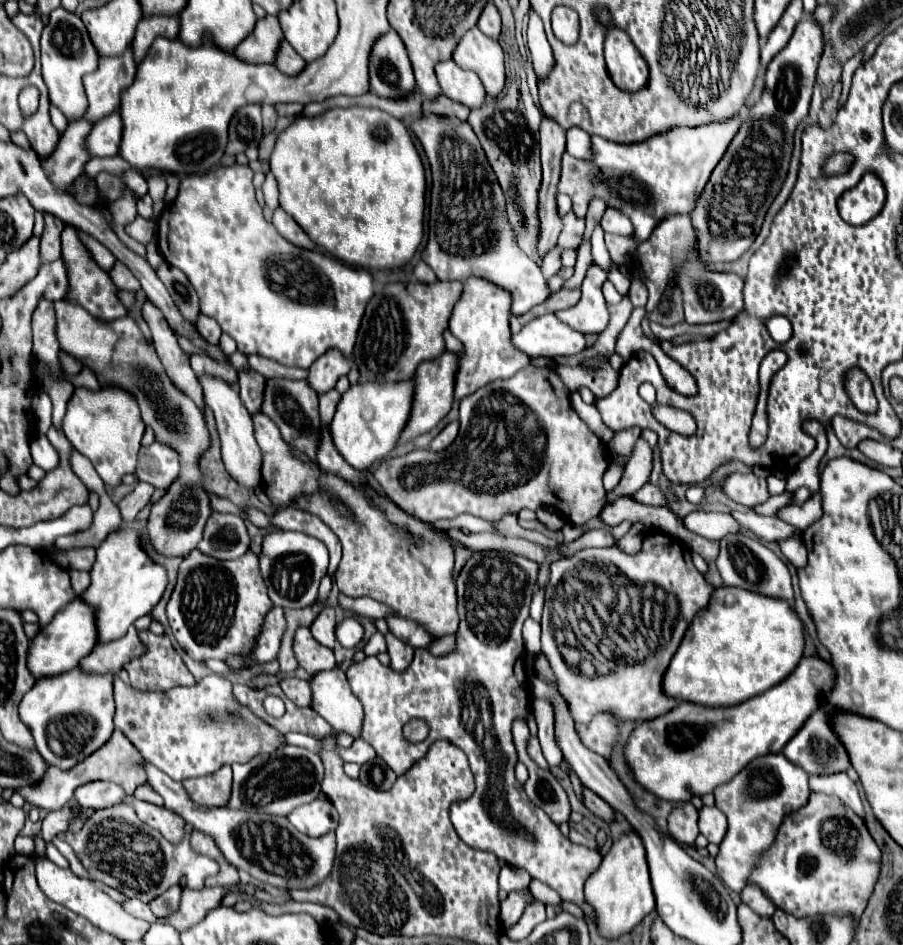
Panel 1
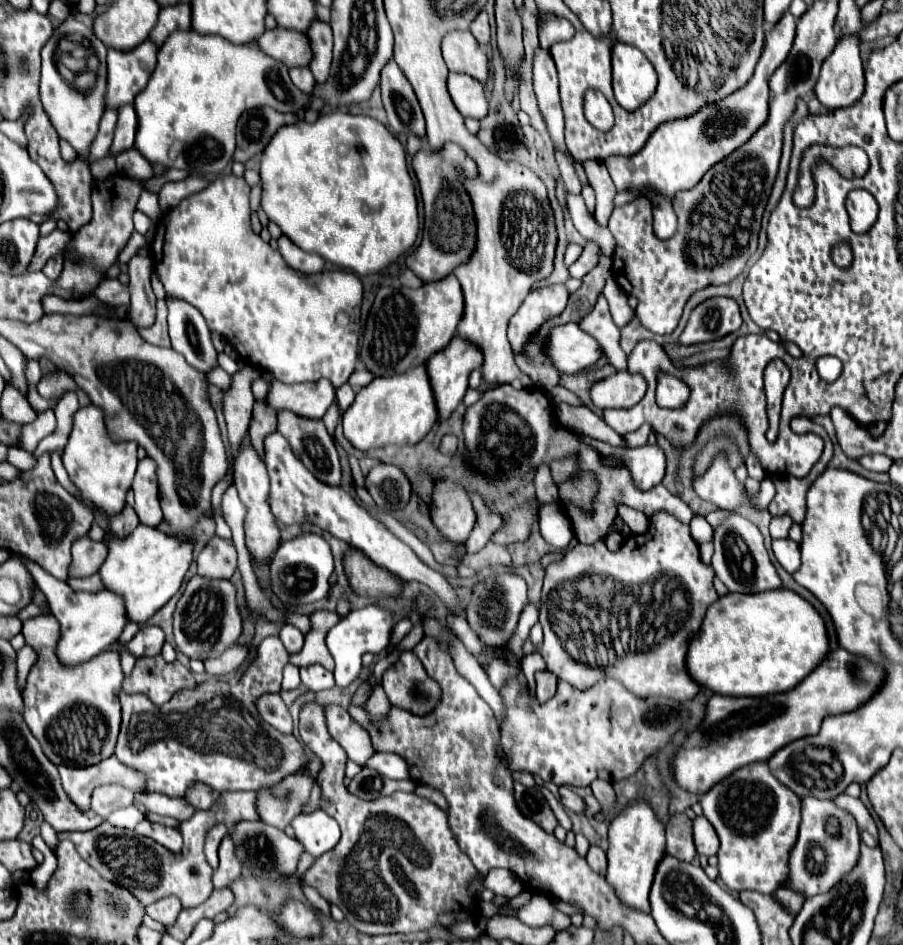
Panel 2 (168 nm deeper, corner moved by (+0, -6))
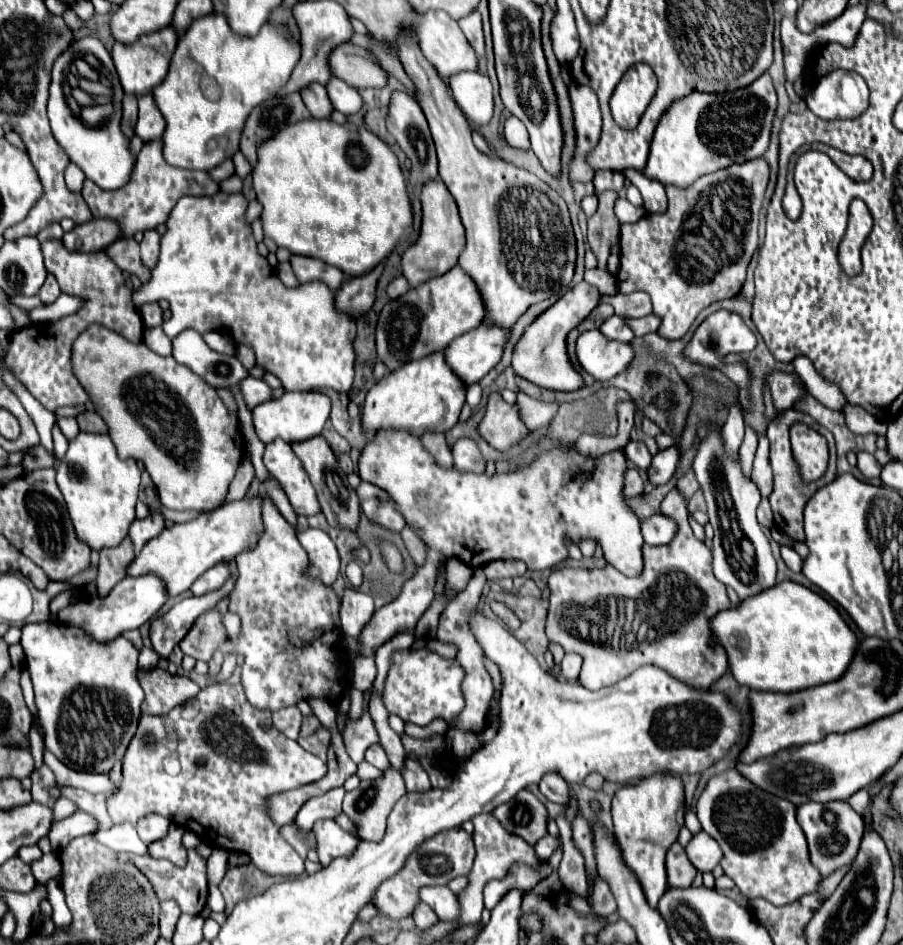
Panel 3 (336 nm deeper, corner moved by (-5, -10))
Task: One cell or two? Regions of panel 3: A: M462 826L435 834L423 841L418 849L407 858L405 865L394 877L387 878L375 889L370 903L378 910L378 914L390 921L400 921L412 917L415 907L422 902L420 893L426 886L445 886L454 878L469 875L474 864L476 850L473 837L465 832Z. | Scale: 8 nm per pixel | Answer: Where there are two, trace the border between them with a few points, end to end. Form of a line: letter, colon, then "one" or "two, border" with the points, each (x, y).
A: one

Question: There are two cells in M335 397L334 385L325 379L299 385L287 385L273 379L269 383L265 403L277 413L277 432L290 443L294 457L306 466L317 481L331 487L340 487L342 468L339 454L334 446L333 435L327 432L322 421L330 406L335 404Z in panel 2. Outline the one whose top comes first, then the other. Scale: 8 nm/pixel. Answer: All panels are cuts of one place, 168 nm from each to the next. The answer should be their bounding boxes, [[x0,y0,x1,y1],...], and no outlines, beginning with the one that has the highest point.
[[265,379,335,421],[277,410,342,487]]

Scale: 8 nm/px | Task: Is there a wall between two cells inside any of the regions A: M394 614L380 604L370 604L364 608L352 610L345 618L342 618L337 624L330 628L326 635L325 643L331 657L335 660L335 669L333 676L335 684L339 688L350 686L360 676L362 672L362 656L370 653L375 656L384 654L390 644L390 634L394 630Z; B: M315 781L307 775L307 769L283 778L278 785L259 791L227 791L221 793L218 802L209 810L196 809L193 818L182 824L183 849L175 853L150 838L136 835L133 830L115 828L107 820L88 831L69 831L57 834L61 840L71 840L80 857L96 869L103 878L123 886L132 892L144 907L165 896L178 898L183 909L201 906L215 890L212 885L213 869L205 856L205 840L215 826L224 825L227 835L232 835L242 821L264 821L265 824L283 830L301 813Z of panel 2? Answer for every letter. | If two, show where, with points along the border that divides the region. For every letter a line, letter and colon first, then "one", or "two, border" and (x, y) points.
A: one
B: two, border (258, 791), (256, 811), (261, 820)

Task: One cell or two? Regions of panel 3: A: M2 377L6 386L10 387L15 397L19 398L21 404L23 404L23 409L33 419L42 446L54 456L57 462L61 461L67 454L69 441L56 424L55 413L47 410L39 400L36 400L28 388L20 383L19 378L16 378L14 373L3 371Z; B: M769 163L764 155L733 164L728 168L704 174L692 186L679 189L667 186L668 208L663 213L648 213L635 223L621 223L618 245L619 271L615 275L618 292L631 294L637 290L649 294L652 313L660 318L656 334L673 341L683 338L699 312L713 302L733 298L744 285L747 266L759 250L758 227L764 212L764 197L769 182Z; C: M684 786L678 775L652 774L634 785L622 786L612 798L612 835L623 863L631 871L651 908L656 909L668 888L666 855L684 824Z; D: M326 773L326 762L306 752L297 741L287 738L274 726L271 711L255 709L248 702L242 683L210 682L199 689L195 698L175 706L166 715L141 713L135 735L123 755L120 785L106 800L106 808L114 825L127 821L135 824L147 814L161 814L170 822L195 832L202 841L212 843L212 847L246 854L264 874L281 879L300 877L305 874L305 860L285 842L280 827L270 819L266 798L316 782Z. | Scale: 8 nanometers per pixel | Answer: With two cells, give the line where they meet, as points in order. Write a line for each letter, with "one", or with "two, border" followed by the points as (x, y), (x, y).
A: two, border (55, 422), (50, 429), (53, 454)
B: one
C: one
D: one

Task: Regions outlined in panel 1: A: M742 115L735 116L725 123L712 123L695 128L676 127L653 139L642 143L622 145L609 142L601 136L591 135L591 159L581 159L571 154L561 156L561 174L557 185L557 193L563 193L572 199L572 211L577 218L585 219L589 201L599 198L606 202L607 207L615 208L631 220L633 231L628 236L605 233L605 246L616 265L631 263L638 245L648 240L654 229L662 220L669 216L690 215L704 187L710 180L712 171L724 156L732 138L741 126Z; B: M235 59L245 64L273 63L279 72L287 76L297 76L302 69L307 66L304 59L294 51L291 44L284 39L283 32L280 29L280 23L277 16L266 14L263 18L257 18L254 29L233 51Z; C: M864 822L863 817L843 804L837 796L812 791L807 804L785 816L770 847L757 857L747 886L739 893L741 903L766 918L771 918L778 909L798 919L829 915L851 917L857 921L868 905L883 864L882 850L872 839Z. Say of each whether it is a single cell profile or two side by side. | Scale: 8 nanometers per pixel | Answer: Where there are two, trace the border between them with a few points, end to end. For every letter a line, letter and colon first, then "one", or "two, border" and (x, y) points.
A: one
B: two, border (283, 38), (274, 52), (274, 62)
C: two, border (747, 885), (754, 884), (757, 886), (777, 908)

